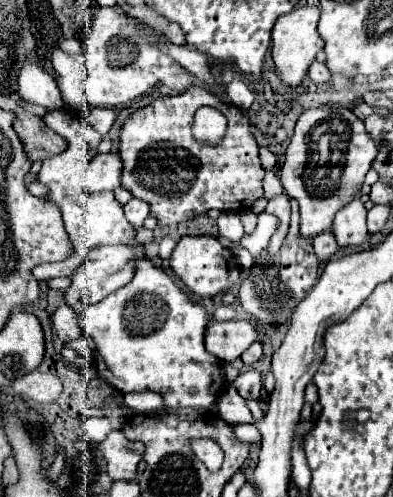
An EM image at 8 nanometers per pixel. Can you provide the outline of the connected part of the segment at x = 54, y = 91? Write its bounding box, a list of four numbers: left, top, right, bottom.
[19,63,63,109]

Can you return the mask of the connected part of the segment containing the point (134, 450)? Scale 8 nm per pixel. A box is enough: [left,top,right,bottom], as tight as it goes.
[99,431,145,481]

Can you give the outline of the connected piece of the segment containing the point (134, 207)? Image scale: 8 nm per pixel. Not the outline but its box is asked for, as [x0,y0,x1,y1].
[123,197,149,227]

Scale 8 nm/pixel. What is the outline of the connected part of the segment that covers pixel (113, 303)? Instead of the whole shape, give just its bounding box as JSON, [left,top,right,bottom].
[79,255,223,409]

